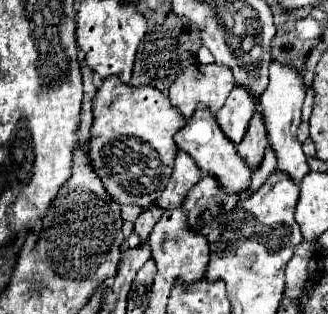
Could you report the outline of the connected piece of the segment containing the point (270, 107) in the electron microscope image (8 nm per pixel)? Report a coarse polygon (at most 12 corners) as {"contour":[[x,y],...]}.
{"contour":[[269,66],[261,96],[277,168],[309,172],[297,140],[305,86],[291,66]]}

